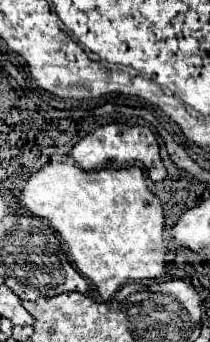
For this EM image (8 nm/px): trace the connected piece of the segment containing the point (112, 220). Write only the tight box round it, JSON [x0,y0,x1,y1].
[18,163,168,301]

